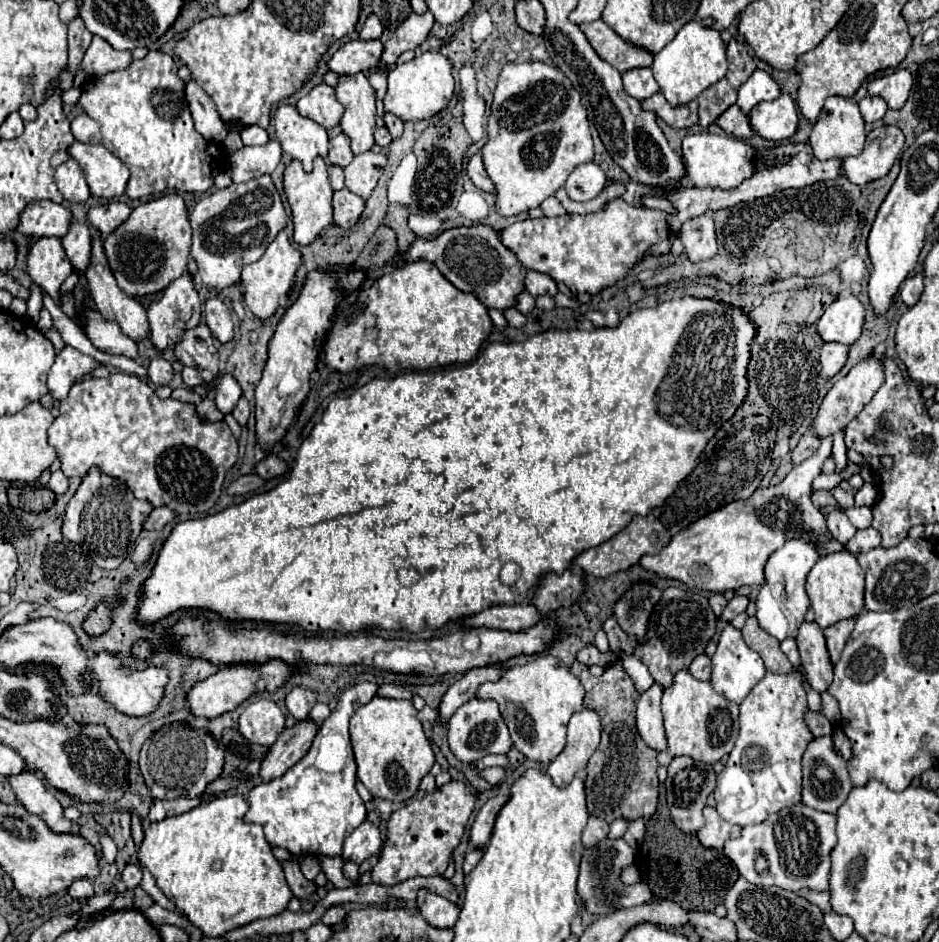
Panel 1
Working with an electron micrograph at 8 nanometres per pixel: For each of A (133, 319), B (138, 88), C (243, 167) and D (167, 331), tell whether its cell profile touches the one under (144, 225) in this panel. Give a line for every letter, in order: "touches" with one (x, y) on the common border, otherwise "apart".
A: touches (113, 273)
B: touches (171, 192)
C: apart
D: touches (175, 279)

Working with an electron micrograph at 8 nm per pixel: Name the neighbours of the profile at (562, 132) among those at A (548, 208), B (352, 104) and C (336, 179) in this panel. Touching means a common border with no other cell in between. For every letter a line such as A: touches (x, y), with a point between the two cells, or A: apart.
A: touches (544, 199)
B: apart
C: apart

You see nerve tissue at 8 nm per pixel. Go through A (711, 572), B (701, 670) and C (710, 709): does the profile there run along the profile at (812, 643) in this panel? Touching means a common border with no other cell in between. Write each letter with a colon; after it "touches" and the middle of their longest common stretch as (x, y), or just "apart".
A: apart
B: apart
C: apart

